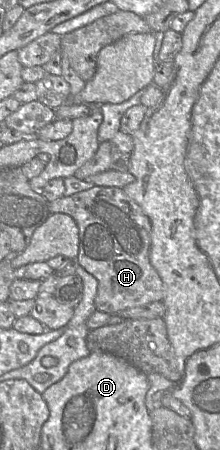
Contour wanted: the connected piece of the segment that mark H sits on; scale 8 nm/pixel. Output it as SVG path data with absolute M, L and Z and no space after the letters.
M94 186L49 202L49 212L71 216L79 228L76 262L98 281L96 310L117 314L125 309L163 301L164 284L150 262L150 222L122 188Z

